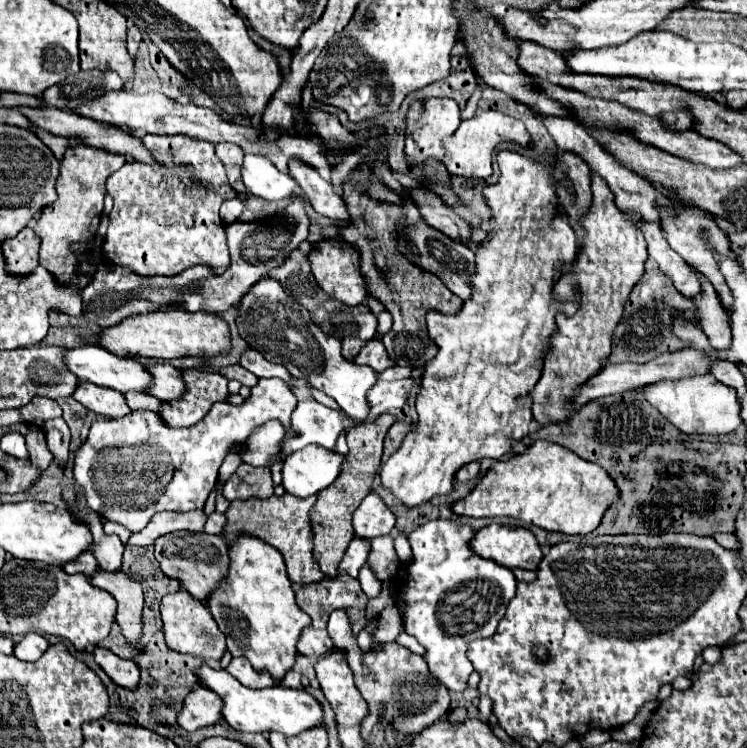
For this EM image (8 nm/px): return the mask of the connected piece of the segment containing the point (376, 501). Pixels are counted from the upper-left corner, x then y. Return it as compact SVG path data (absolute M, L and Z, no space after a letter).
M370 492L368 498L354 512L354 530L360 538L378 538L392 532L396 524L394 512L384 506L382 498L376 492Z

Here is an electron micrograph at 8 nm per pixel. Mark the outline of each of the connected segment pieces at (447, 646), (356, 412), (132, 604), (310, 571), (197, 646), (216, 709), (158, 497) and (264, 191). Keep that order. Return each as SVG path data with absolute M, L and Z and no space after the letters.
M432 520L408 534L412 562L400 564L396 598L406 604L404 630L424 648L430 672L448 686L450 692L464 692L474 666L466 658L468 644L476 638L490 638L504 618L508 602L516 596L514 574L484 560L470 550L474 528L454 520Z
M260 278L242 298L236 310L236 326L250 348L258 350L270 362L282 364L292 376L308 380L314 388L326 392L338 406L356 420L366 420L366 392L378 382L376 372L368 366L348 362L340 354L340 340L324 334L312 320L310 312L296 304L274 278Z
M98 568L92 576L90 576L90 584L96 588L102 588L106 592L110 592L116 602L118 602L118 610L116 610L116 622L120 624L124 636L128 642L136 644L142 636L142 608L144 608L144 596L142 596L142 588L138 582L134 582L126 572L116 570L116 572L108 572Z
M292 494L284 496L270 496L270 498L248 498L248 500L234 500L226 512L228 522L222 530L222 536L232 542L238 534L252 534L268 544L272 544L286 562L288 578L300 584L312 584L324 580L324 572L316 564L312 556L312 528L310 528L310 510L316 502L316 496L296 498Z
M178 590L174 594L166 594L160 602L162 622L164 622L164 636L168 640L168 648L174 648L176 652L198 656L204 660L218 660L226 652L226 636L218 630L218 624L214 622L212 614L206 610L206 606L200 600L194 600L186 590Z
M194 686L192 692L184 698L182 710L178 712L178 724L188 730L200 730L204 726L212 726L220 720L220 698L212 694L212 690L204 690L204 686Z
M262 378L242 406L216 402L200 422L188 428L170 428L150 410L130 412L118 420L96 420L90 426L88 438L74 452L74 478L78 486L82 486L90 510L136 532L142 530L156 512L190 512L204 508L228 448L244 444L256 426L272 418L284 422L288 432L288 418L294 408L296 398L284 380Z
M246 154L242 160L242 182L252 196L264 200L284 200L298 192L296 180L282 174L268 158Z

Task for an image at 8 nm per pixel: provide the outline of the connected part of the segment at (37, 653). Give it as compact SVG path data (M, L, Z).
M30 632L14 646L14 656L18 660L24 660L24 662L34 662L46 652L46 648L48 648L46 638L42 634Z

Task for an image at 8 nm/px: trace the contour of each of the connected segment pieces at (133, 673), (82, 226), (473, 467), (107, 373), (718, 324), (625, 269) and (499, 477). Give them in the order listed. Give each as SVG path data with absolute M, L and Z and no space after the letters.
M96 646L94 650L94 660L112 678L112 682L130 690L136 688L136 682L140 680L140 669L133 660L120 658L108 648L100 648L100 646Z
M70 144L62 158L60 176L56 182L58 200L52 206L46 206L36 222L36 234L42 238L40 246L40 264L56 278L70 278L76 270L76 256L68 250L70 244L86 240L90 242L94 234L98 232L102 208L104 208L104 196L106 196L106 178L116 172L120 166L124 166L126 156L116 154L104 148L88 146L88 144Z
M472 462L464 468L460 468L460 472L456 472L456 480L458 482L468 482L468 480L476 480L480 474L480 464L478 462Z
M86 346L66 350L64 364L80 380L88 380L88 382L94 382L98 386L106 386L106 388L112 388L112 390L118 390L118 392L128 392L128 390L144 392L148 382L152 380L150 374L146 372L144 364L140 364L138 360L134 360L134 358L120 358L120 356L108 354L108 350L98 348L98 346L88 346L88 352L86 352Z
M698 274L700 280L704 282L704 294L700 294L700 298L694 298L696 306L698 306L698 316L700 316L700 326L704 330L704 334L708 336L710 344L718 350L724 350L730 346L730 324L728 324L728 314L726 310L722 310L720 300L716 298L716 292L712 290L712 286L708 284L708 280Z
M590 172L590 188L592 188L592 204L586 214L580 216L582 228L586 236L580 246L580 256L576 258L572 270L568 270L554 286L556 298L562 302L576 302L578 312L568 318L564 314L556 314L558 332L552 336L550 352L546 354L544 372L534 390L530 392L534 406L534 420L544 424L564 422L570 414L564 414L564 398L570 398L572 390L586 382L600 370L602 362L610 354L610 340L616 322L620 322L620 314L624 312L624 302L632 288L640 282L644 272L644 262L648 258L646 240L638 230L638 222L642 222L640 214L624 212L614 204L614 194L600 178L600 174Z
M536 440L526 452L512 456L508 462L494 462L476 488L466 498L452 502L450 510L474 518L512 516L550 532L588 534L600 524L604 510L618 500L618 494L616 484L600 466L578 458L568 448Z

